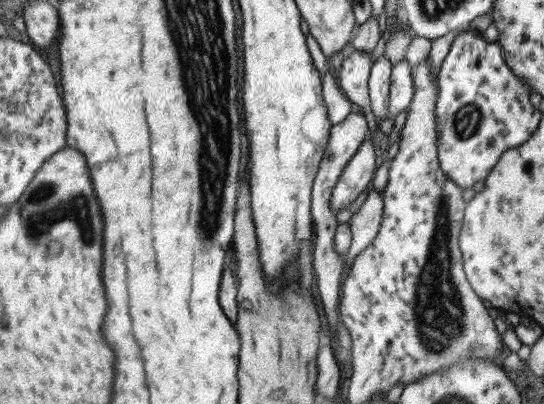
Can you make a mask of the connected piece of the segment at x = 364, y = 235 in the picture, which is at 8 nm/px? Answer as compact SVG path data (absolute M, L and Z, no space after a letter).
M372 188L367 192L362 205L347 222L351 236L350 246L346 250L346 258L349 262L375 239L381 217L382 196Z

